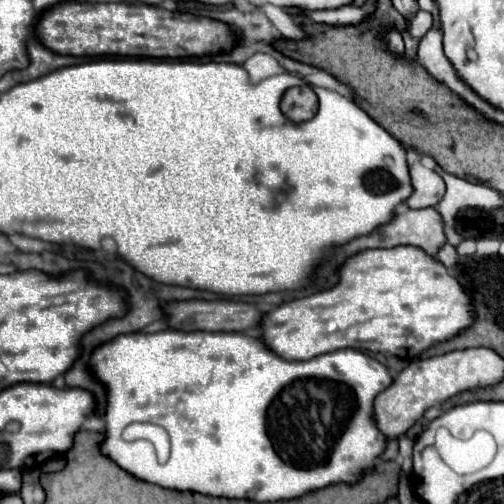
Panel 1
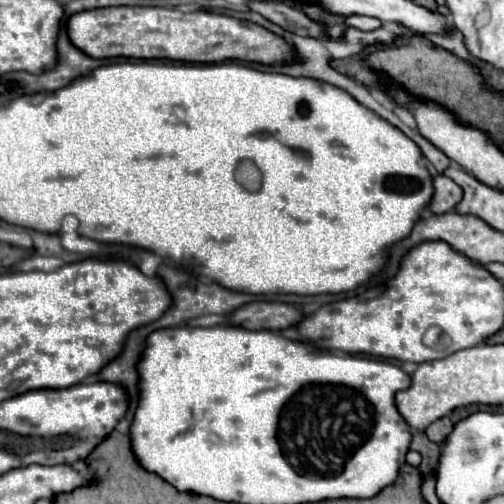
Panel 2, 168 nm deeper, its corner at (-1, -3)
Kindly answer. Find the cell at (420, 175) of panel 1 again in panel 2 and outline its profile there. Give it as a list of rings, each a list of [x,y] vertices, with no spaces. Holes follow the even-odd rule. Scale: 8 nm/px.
[[[436,175],[432,179],[434,183],[434,195],[430,201],[430,211],[432,213],[448,213],[456,207],[456,203],[462,199],[460,187],[448,179],[446,175]]]

